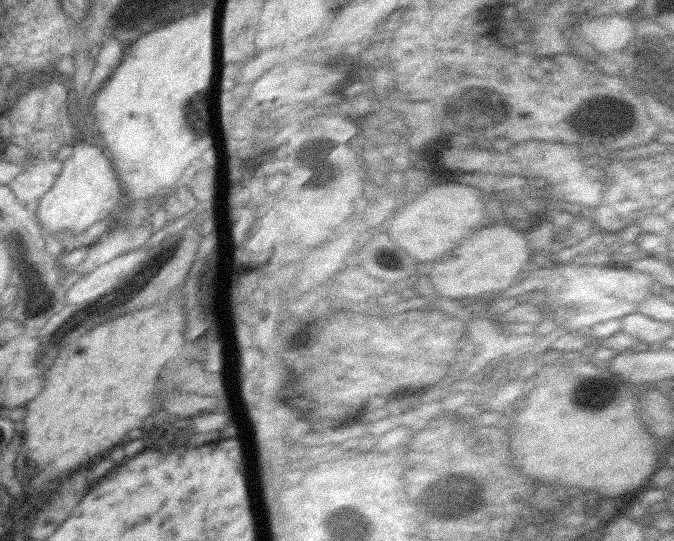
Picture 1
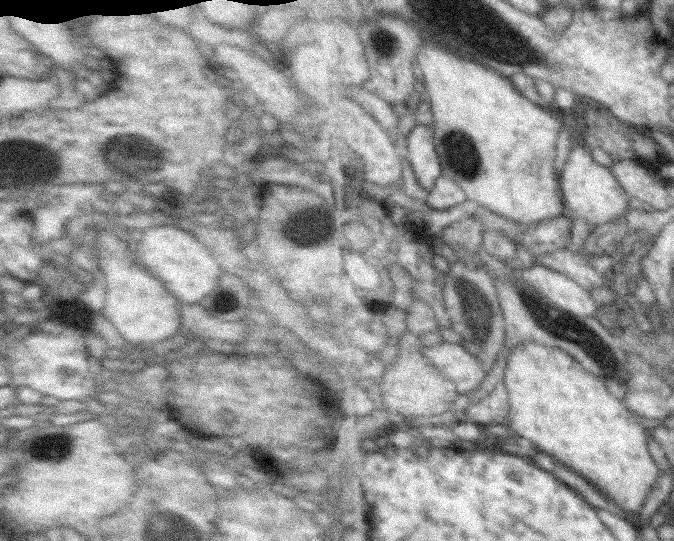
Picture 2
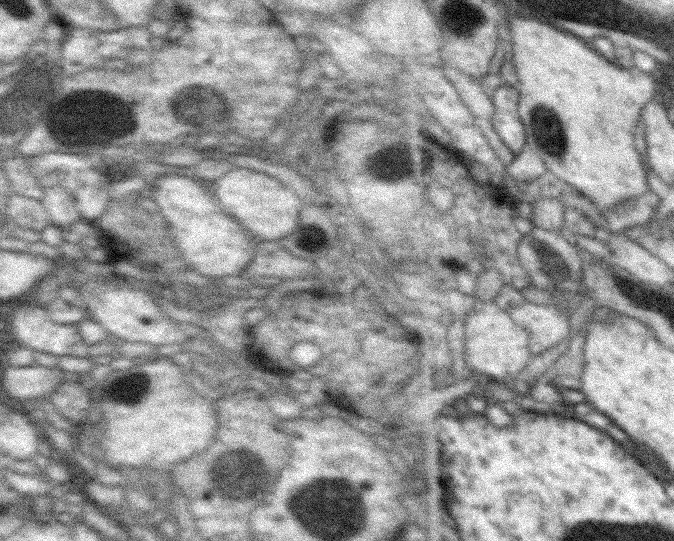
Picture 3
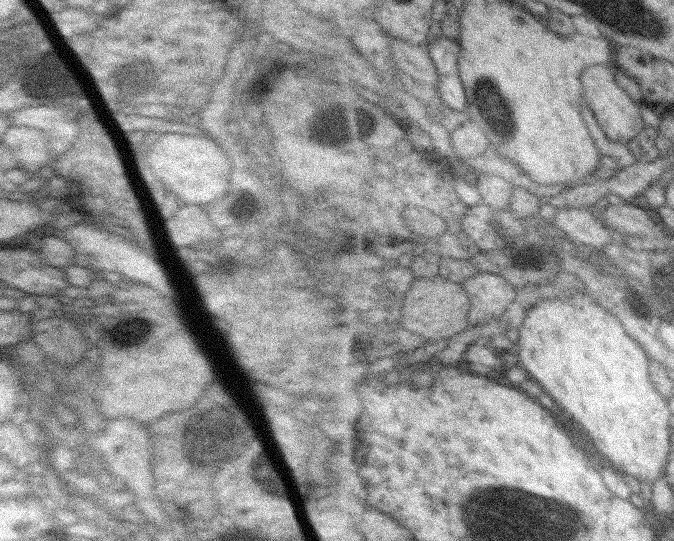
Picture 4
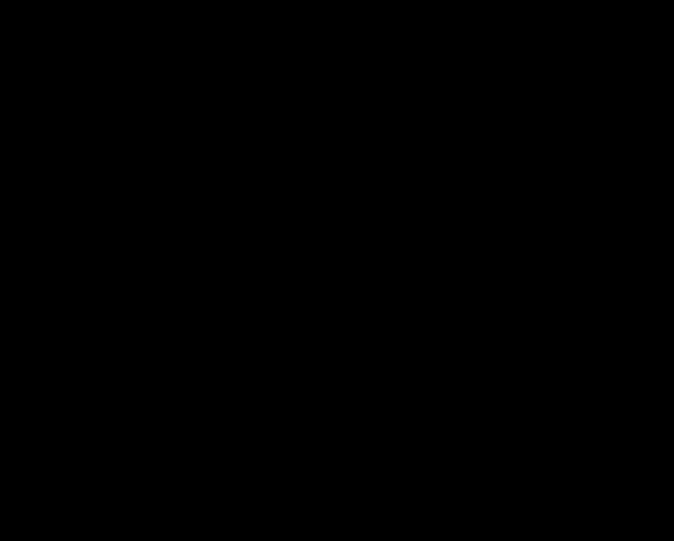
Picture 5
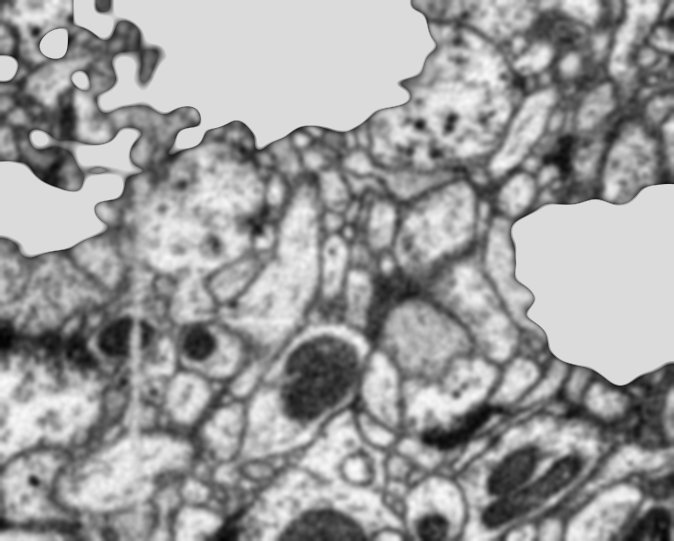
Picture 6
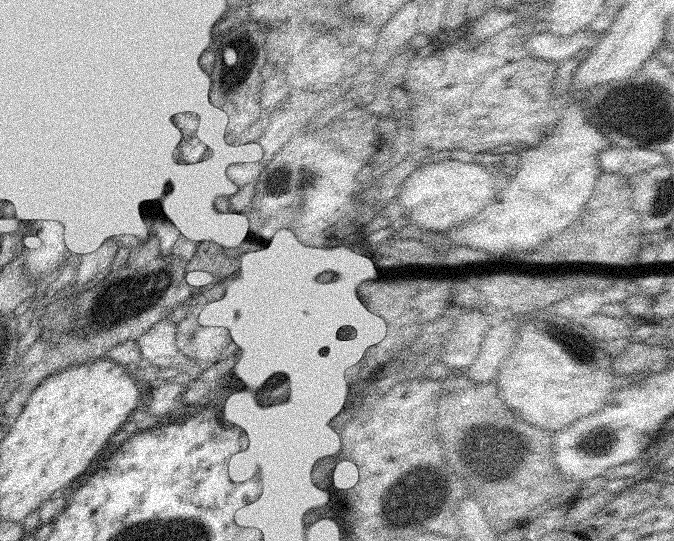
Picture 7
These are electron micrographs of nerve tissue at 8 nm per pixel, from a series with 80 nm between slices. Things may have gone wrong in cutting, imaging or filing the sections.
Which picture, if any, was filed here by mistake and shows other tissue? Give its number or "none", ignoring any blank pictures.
6

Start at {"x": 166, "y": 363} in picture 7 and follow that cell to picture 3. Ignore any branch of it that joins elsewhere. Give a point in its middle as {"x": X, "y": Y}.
{"x": 547, "y": 327}

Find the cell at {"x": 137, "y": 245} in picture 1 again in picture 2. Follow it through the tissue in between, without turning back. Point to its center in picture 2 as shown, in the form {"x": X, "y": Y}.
{"x": 577, "y": 266}

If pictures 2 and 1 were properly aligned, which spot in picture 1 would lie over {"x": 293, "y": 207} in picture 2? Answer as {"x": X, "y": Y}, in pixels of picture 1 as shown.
{"x": 333, "y": 135}

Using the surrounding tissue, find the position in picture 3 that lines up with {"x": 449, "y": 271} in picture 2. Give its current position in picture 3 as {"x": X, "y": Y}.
{"x": 525, "y": 233}

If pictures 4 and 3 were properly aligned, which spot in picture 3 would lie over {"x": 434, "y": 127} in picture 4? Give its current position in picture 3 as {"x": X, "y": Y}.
{"x": 493, "y": 160}

